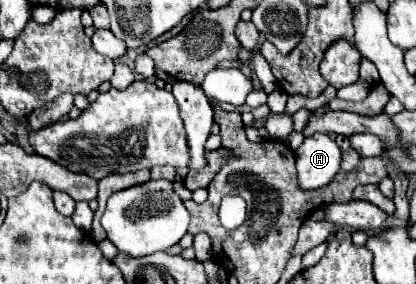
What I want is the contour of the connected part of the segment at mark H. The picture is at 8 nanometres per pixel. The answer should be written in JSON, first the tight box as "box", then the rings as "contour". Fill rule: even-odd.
{"box":[296,132,342,190],"contour":[[[316,132],[296,148],[298,186],[302,190],[314,190],[330,184],[340,172],[342,150],[324,132]]]}

